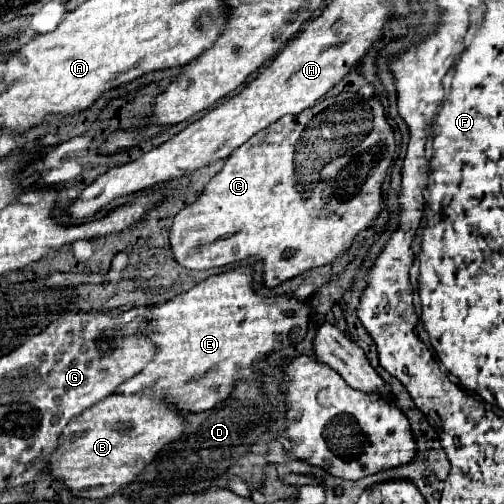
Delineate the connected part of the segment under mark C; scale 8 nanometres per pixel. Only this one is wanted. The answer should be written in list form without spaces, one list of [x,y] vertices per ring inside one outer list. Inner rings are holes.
[[[341,92],[339,96],[333,96],[329,100],[319,100],[315,106],[303,110],[301,114],[297,116],[283,116],[279,118],[277,122],[273,122],[271,126],[267,126],[265,130],[257,132],[249,142],[245,142],[243,146],[239,146],[229,158],[227,158],[227,164],[223,166],[223,170],[211,178],[211,182],[205,186],[201,198],[183,208],[175,220],[173,220],[173,226],[171,226],[171,248],[173,248],[173,254],[175,254],[175,260],[189,268],[189,270],[205,270],[205,268],[215,268],[215,266],[225,266],[225,264],[233,264],[233,262],[239,262],[239,260],[245,260],[249,256],[259,256],[263,258],[265,266],[263,266],[263,280],[269,288],[281,284],[283,280],[289,280],[301,272],[307,272],[311,268],[319,268],[319,266],[325,266],[329,262],[333,262],[335,258],[343,256],[355,236],[361,232],[361,230],[367,230],[371,226],[371,222],[379,216],[381,208],[383,208],[383,196],[381,196],[381,184],[383,184],[383,178],[389,170],[389,166],[393,164],[393,154],[395,154],[395,132],[393,128],[389,126],[387,122],[387,116],[385,116],[385,110],[383,110],[383,104],[377,100],[377,98],[365,98],[365,96],[359,96],[355,92]]]

